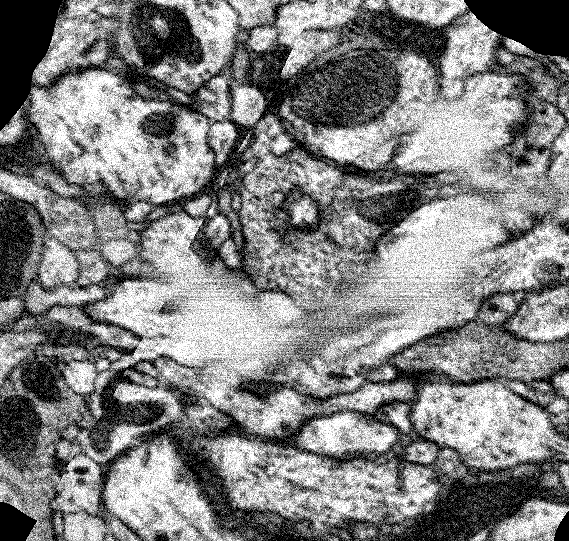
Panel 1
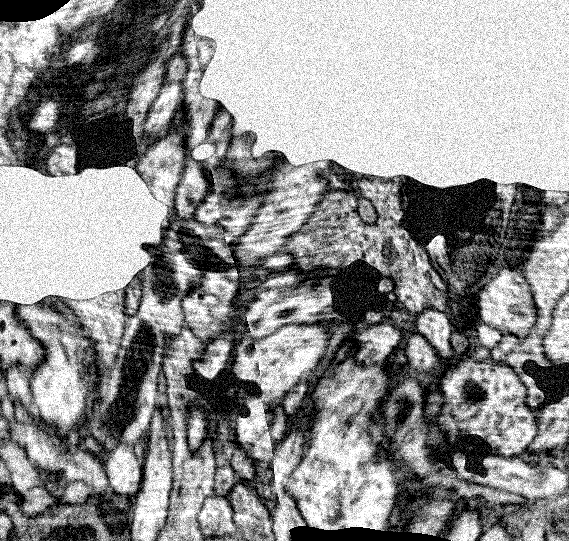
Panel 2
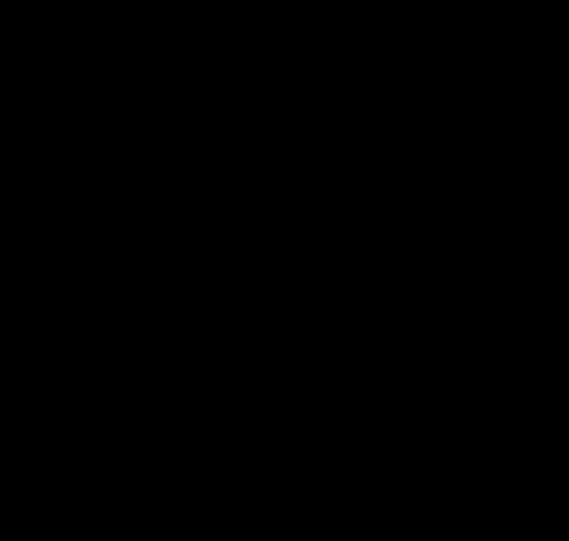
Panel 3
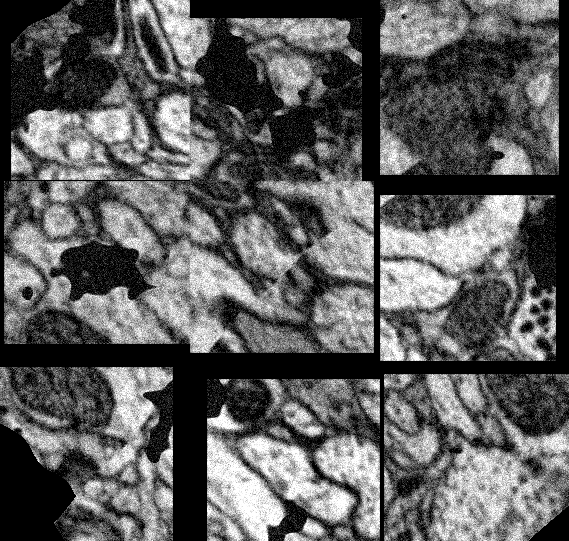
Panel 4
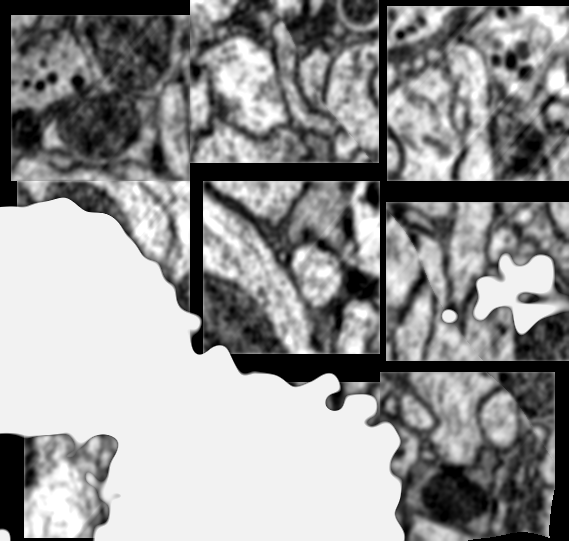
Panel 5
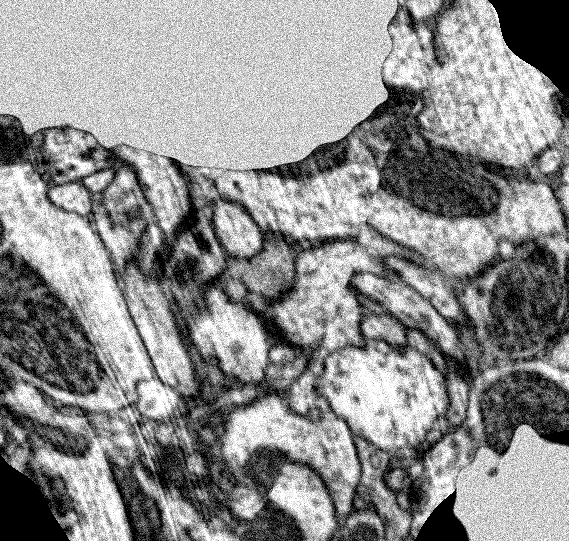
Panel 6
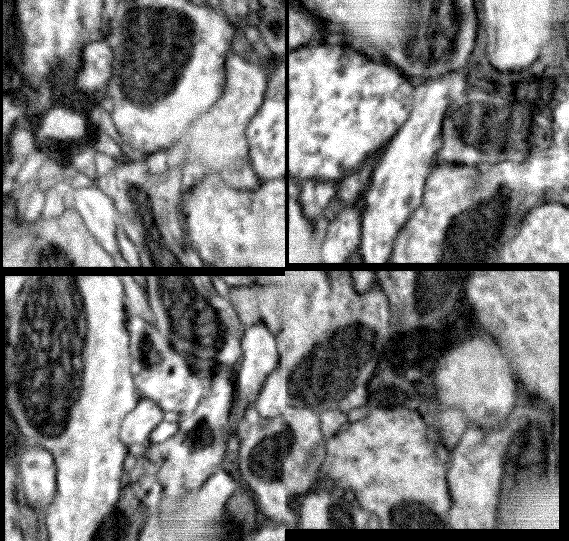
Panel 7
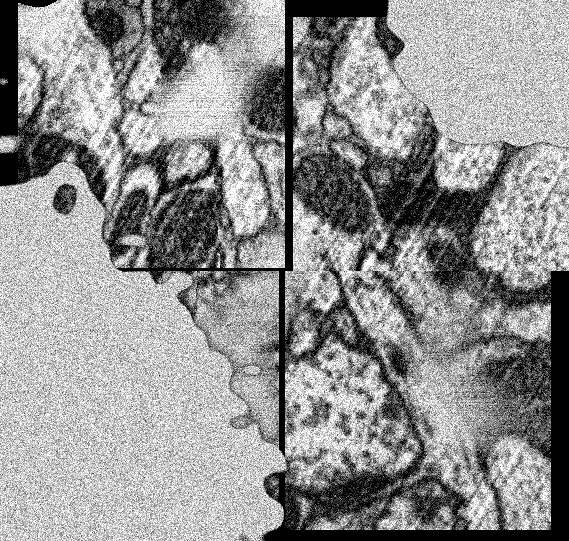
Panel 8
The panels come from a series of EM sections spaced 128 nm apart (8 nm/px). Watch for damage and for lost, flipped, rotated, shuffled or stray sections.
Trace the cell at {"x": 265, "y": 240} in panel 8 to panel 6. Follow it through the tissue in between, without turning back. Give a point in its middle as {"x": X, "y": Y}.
{"x": 271, "y": 272}

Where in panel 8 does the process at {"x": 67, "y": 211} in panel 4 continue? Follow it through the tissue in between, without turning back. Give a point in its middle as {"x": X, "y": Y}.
{"x": 140, "y": 133}

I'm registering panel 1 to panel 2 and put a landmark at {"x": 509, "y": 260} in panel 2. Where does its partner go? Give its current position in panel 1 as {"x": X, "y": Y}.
{"x": 327, "y": 46}

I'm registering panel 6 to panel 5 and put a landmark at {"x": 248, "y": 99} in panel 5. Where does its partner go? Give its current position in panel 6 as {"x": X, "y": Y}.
{"x": 371, "y": 385}

